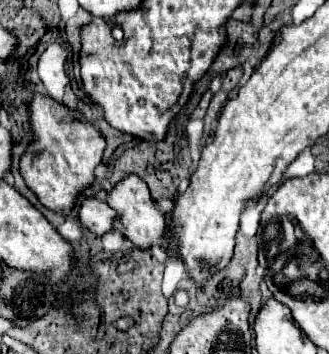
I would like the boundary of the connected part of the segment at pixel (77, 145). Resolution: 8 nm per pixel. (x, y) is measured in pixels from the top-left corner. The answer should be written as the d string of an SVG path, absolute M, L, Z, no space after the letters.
M35 92L27 110L33 138L21 156L21 176L43 206L55 212L65 210L67 214L73 208L77 194L93 184L93 170L103 158L105 138L89 120L77 116L77 110L67 108L51 96Z

